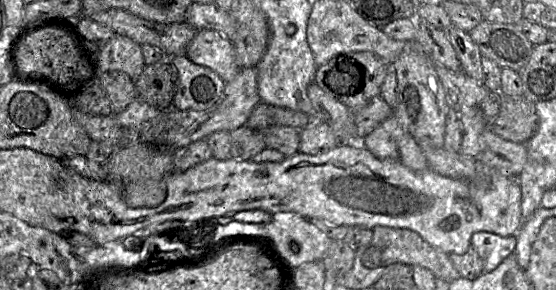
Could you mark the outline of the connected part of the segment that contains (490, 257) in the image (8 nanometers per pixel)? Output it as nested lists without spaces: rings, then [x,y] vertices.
[[[479,231],[471,236],[471,246],[483,261],[484,272],[496,269],[512,254],[517,245],[517,236],[500,236],[487,231]]]

